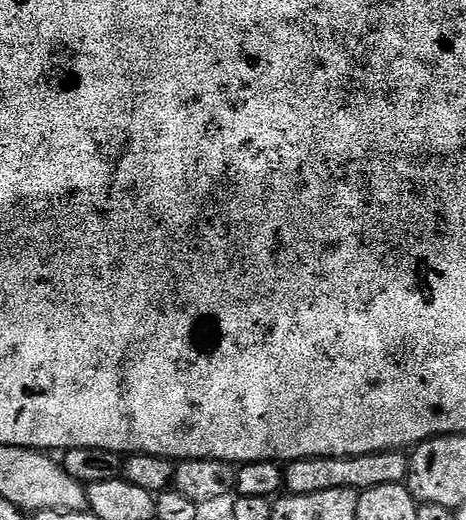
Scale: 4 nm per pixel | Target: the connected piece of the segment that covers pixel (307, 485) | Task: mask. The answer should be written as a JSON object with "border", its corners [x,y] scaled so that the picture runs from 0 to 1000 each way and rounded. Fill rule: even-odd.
{"border":[[[869,867],[800,869],[788,877],[672,877],[659,885],[627,885],[609,904],[609,938],[624,954],[644,950],[687,950],[687,942],[734,942],[758,938],[783,942],[807,935],[861,931],[880,912],[880,877]]]}

